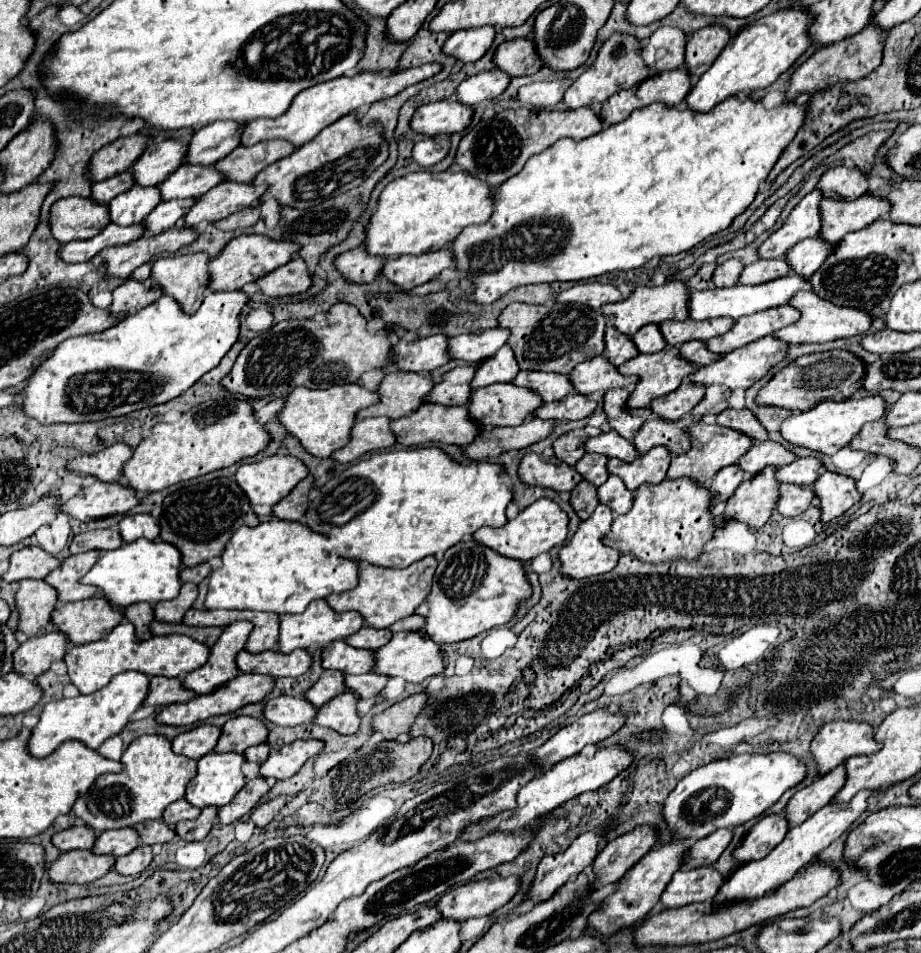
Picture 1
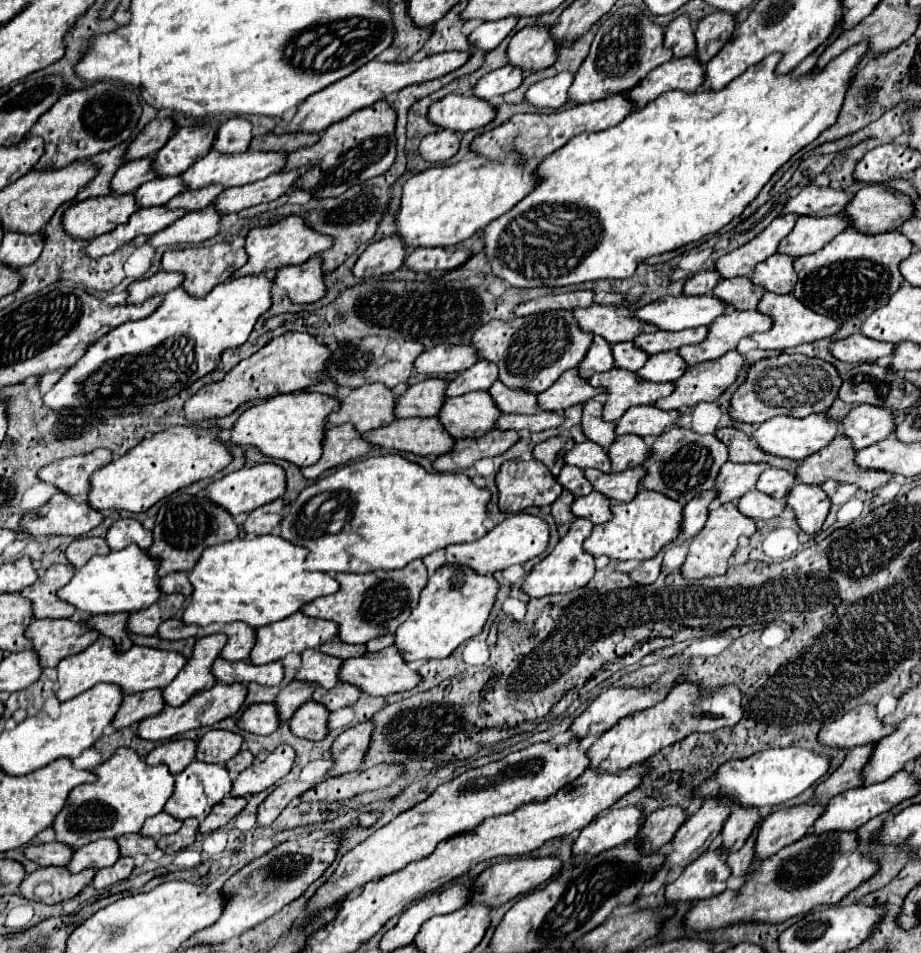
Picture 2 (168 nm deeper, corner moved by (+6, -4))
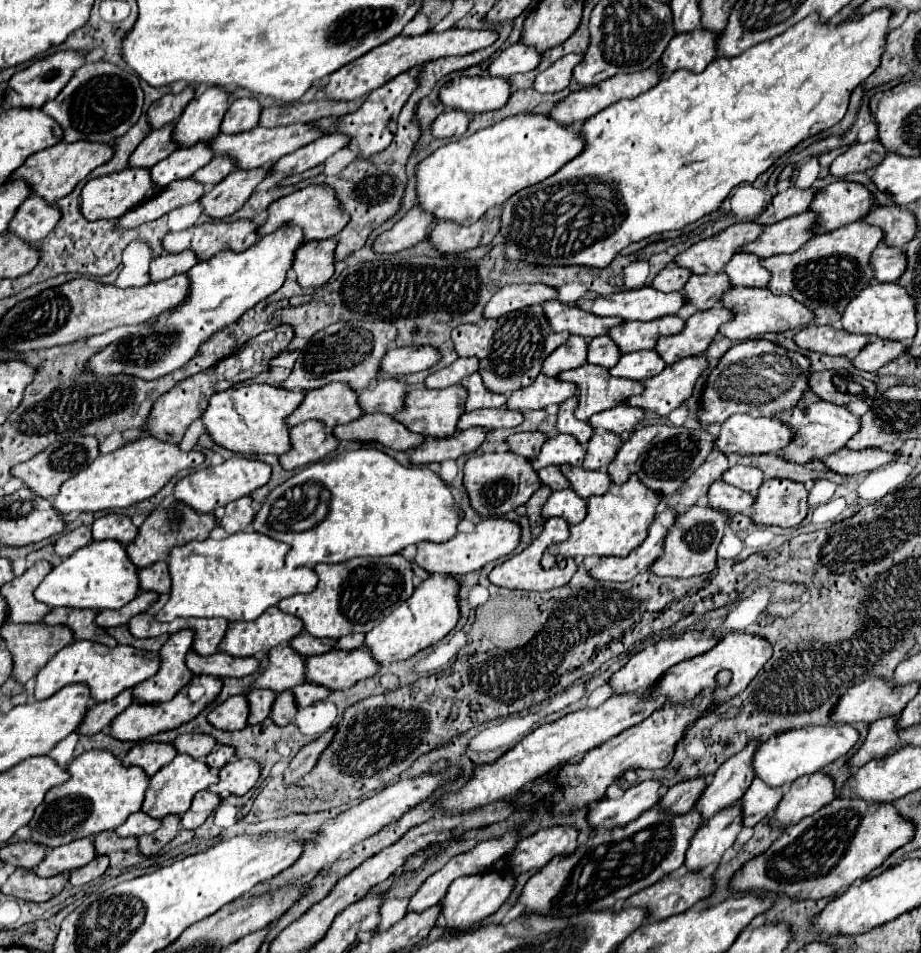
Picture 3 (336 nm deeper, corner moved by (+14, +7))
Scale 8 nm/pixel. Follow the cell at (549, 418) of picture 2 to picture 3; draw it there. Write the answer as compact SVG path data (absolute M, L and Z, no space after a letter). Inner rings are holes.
M476 409L470 413L462 413L464 417L458 419L456 429L464 431L470 427L482 427L482 429L498 429L498 427L516 427L524 421L520 411L510 409Z

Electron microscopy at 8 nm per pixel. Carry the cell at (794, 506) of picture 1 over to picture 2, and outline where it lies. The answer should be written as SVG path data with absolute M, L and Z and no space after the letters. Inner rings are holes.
M750 490L738 500L738 508L742 514L758 520L776 518L786 510L786 500L774 500L772 496L766 496L764 492Z

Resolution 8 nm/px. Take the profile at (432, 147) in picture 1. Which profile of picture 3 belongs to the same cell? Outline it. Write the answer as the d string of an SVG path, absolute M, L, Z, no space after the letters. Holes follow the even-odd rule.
M446 109L432 123L432 135L438 137L438 139L460 137L468 129L468 123L470 123L470 115L468 113L464 113L460 109Z

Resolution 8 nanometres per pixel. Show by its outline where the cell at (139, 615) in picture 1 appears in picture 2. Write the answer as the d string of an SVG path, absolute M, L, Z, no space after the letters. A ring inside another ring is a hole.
M110 614L110 616L92 616L88 622L92 628L96 628L102 636L110 636L116 642L116 648L126 652L132 646L130 634L126 632L126 620L130 614Z

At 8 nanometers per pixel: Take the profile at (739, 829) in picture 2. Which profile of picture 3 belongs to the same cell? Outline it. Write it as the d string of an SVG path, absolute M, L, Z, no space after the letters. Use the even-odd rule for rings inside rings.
M754 777L750 789L744 793L740 801L744 813L744 825L754 827L758 821L772 815L782 797L784 797L782 787L768 787L764 781L758 781L758 777Z

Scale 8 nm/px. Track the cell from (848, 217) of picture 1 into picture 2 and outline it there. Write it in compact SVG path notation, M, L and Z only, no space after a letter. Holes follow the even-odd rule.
M842 214L826 216L826 218L800 216L798 224L790 232L790 236L786 236L780 242L778 252L796 256L796 258L806 256L806 254L822 248L822 244L834 240L834 236L844 232L844 228L848 228L848 226L850 226L850 220L846 220L846 216L842 216Z

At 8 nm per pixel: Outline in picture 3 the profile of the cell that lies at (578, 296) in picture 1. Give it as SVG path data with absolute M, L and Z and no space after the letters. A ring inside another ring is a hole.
M536 283L536 285L506 285L492 295L486 303L484 319L496 319L506 313L544 303L548 299L556 299L556 289Z

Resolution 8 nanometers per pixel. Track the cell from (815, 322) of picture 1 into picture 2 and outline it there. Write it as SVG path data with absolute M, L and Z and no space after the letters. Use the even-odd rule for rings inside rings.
M766 292L762 296L760 304L758 304L758 312L770 314L772 320L774 320L774 326L772 326L770 332L750 336L752 340L756 340L760 350L786 350L786 348L800 346L804 342L816 342L816 340L822 340L822 338L832 338L840 330L840 326L832 318L816 314L814 310L806 308L800 300L796 300L794 294L780 296L780 294L774 294L774 292Z

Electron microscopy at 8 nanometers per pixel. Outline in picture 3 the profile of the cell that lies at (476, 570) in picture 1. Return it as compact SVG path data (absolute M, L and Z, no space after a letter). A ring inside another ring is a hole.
M434 573L424 583L420 583L412 593L412 597L404 601L398 609L394 609L390 617L380 621L372 631L364 635L364 645L370 649L372 657L378 663L392 663L414 657L418 651L438 643L454 629L460 617L456 595L458 595L458 583L454 581L454 577Z

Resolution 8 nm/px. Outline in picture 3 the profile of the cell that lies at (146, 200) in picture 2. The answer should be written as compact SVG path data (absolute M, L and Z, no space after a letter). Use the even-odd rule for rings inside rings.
M198 141L192 147L176 149L168 159L152 167L152 181L160 187L170 185L176 179L186 179L196 173L198 167L210 163L214 153L206 149L206 141Z

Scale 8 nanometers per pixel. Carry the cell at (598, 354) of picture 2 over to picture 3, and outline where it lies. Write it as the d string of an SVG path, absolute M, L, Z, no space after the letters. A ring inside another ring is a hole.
M572 335L564 345L560 345L550 357L546 357L546 363L542 365L542 373L548 377L558 375L560 371L574 369L586 363L586 339Z

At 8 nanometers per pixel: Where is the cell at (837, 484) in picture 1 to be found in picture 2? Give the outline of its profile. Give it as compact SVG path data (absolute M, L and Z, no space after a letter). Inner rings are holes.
M796 484L786 496L786 502L796 510L798 524L808 534L816 534L822 528L832 506L820 484Z

